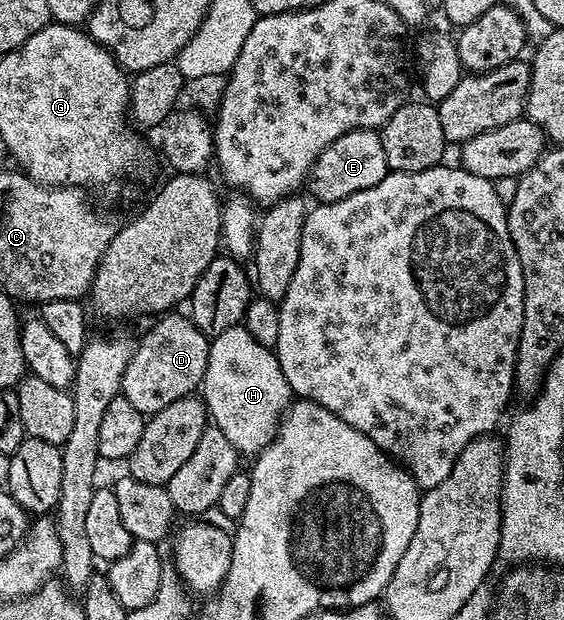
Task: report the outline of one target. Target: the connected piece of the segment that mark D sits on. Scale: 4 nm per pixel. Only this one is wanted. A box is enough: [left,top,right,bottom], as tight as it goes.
[120,314,209,414]

